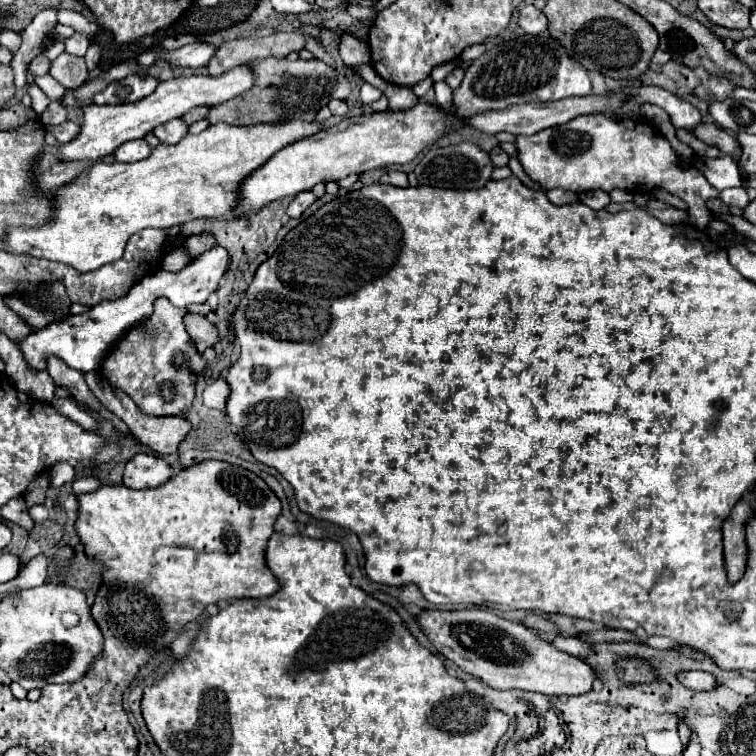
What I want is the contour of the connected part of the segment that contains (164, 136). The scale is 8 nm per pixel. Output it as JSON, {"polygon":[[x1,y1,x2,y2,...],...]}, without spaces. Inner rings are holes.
{"polygon":[[171,120,153,130,153,134,165,144,177,144,187,134,187,124,183,120]]}

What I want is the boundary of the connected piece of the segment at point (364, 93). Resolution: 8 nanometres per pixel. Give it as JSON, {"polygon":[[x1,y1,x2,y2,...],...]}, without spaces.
{"polygon":[[363,82,363,86,361,86,361,102,367,106,367,104,379,100,379,98,381,98,381,90,371,86,371,84,367,84,367,82]]}

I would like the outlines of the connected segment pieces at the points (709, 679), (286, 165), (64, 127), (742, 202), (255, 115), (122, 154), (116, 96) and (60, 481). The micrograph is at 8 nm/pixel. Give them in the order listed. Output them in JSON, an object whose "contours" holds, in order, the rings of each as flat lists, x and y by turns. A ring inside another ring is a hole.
{"contours":[[[679,672,679,682,691,690,715,690,717,678,709,672]],[[415,104,403,112,371,112,369,116,345,118,329,130,321,130,309,138,301,138,281,152,273,154,265,166,259,166,237,190,237,206,233,208,235,218,249,218,257,214,269,202,285,196,295,196,303,190,311,190,319,182,341,180,349,174,361,174,379,166,407,164,421,150,433,144,437,138,453,130,453,120,439,112,431,104]],[[69,120,63,122,63,124,59,124,59,126,45,126,45,130,53,132,53,136,57,138,59,144,65,144,65,142,69,142,73,136,79,134,79,126,77,126,75,122,69,122]],[[729,188,719,192,719,198,727,204,727,206,739,206,745,208,749,204,749,196,745,192,745,188]],[[263,58,263,60,251,60,247,64,255,74,257,82,253,84,253,90,247,90,245,94,239,94,237,98,211,106,207,114,209,124,225,122,233,126,255,126,255,124,281,124,287,120,305,120,313,122,315,114,327,106,331,98,345,100,351,92,351,86,343,74,337,70,331,70,325,62,313,58,313,60,287,60,287,58]],[[131,140,121,144,113,156,117,162,139,162,149,154,151,154,151,146,145,140]],[[127,76,123,80,111,82,103,92,95,94,93,102,95,104,127,104,127,102,137,102,145,96,149,96,157,88,159,80,153,76]],[[59,462,57,466,53,466,50,469,50,482,49,486,51,488,59,488,67,482,71,482,75,478,75,470,69,462]]]}

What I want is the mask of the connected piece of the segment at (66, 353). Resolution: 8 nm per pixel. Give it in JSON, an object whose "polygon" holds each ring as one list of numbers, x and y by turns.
{"polygon":[[213,246,211,250,195,258,191,264,187,264,179,272,159,270,155,274,149,274,143,280,139,280,133,286,133,290,129,290,129,294,117,300,99,302,85,314,71,316,65,322,55,322,53,326,47,326,45,330,37,330,29,334,25,340,19,342,21,352,25,354,25,360,29,362,29,366,33,366,35,370,45,370,45,360,49,354,55,354,57,358,65,360,75,370,81,370,81,372,97,370,101,366,101,358,105,358,105,354,113,348,117,338,121,338,125,330,133,328,135,324,143,322,145,318,153,314,153,302,159,296,167,296,171,304,179,308,187,308,189,304,195,304,195,302,201,304,207,300,211,292,217,290,217,284,221,276,225,274,227,266,229,266,229,252,223,250,221,246]]}

